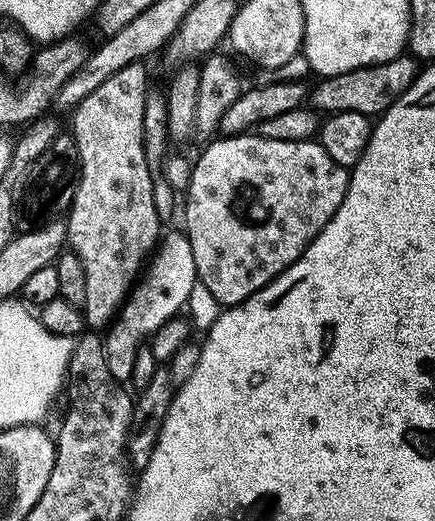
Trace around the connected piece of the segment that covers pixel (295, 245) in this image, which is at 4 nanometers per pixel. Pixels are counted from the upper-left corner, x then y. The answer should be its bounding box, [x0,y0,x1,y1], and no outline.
[184,133,350,308]

